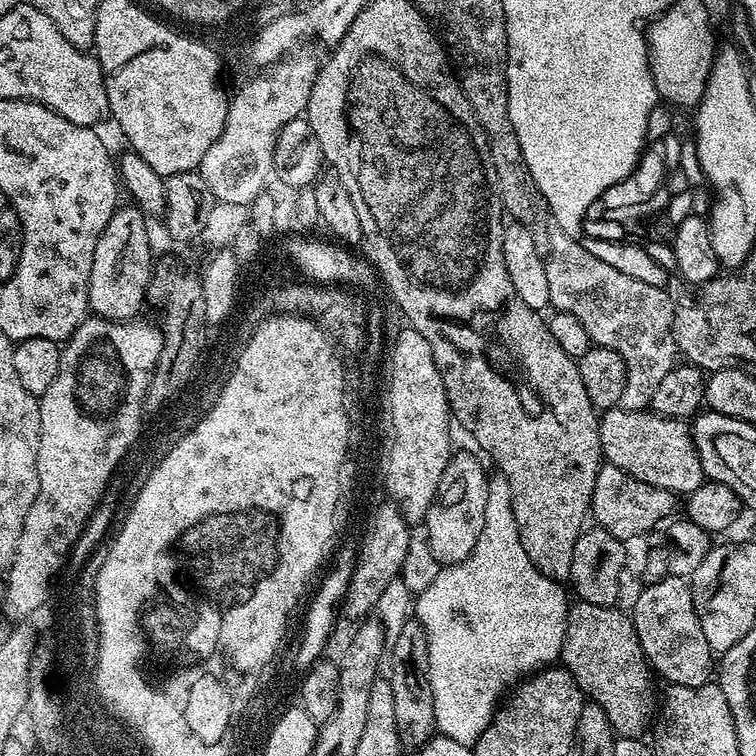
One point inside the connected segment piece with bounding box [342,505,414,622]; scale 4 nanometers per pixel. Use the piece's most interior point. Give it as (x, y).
(380, 557)

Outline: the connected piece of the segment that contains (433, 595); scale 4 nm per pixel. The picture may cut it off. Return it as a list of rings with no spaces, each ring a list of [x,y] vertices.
[[[489,475],[486,522],[474,550],[462,563],[441,567],[434,582],[414,600],[414,616],[424,628],[428,643],[427,676],[433,688],[434,718],[439,735],[459,744],[475,745],[505,693],[561,655],[570,607],[569,593],[566,588],[564,593],[564,588],[561,581],[539,572],[526,550],[522,550],[522,538],[514,522],[510,482],[502,475]]]

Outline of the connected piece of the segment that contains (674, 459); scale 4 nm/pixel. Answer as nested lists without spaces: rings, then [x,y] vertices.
[[[625,408],[607,409],[600,419],[600,448],[605,461],[620,467],[634,478],[675,494],[698,490],[705,482],[702,462],[692,441],[691,427],[683,420],[659,416],[651,410],[628,412]]]

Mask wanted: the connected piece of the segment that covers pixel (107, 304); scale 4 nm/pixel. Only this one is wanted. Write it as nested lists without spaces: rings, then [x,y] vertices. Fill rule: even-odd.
[[[121,205],[98,238],[88,279],[88,307],[104,320],[135,320],[147,301],[154,274],[148,220],[135,205]]]

